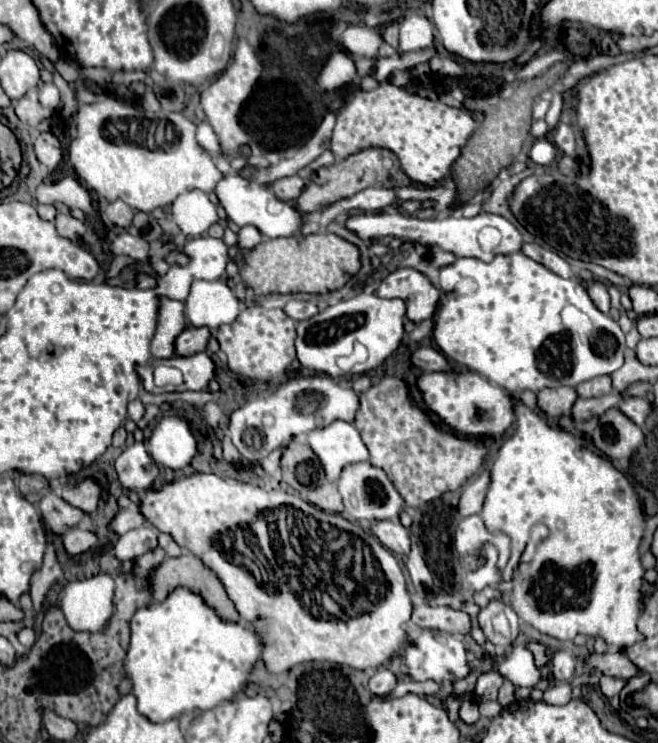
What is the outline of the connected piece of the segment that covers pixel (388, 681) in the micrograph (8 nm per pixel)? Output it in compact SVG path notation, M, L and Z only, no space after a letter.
M380 668L376 670L376 674L370 678L368 682L368 690L374 694L374 696L388 696L398 684L398 678L392 670L388 668Z

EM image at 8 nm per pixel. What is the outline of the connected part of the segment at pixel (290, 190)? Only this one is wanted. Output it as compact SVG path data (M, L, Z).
M286 176L286 178L276 180L270 188L272 188L272 192L274 192L280 200L292 202L292 200L296 200L296 198L300 196L300 192L304 190L304 186L306 186L306 182L304 182L300 176Z

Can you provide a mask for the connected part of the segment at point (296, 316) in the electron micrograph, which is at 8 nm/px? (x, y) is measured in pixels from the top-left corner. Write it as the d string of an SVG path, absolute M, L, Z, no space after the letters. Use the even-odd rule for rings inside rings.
M290 300L284 306L284 312L292 318L292 320L304 320L304 318L312 318L312 314L318 312L318 308L312 302L302 302L302 300Z

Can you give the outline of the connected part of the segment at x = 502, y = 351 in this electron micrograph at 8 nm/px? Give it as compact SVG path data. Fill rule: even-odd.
M522 252L498 254L492 262L458 258L454 264L440 268L438 286L444 292L444 298L434 316L434 340L440 346L442 354L450 362L470 368L510 392L540 392L542 388L578 386L580 382L592 380L596 376L612 374L624 364L626 340L618 322L610 314L604 314L594 306L580 282L554 274L544 264L528 258ZM566 304L576 304L584 308L584 314L590 316L594 324L594 336L590 338L590 342L584 344L580 338L572 338L570 332L566 332L566 328L562 326L560 312Z

